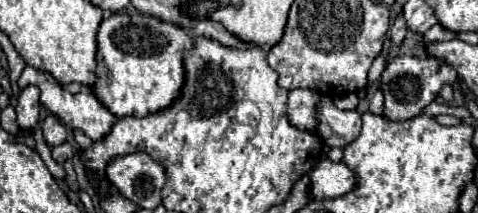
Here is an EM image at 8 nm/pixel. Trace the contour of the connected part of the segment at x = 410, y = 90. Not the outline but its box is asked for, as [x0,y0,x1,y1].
[380,56,458,122]

